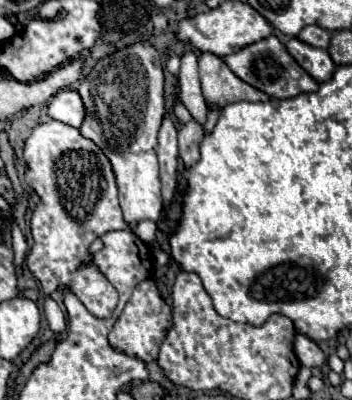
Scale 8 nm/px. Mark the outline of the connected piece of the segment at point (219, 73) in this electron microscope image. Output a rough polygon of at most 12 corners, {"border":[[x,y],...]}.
{"border":[[199,55],[207,105],[269,99],[241,81],[223,57]]}

